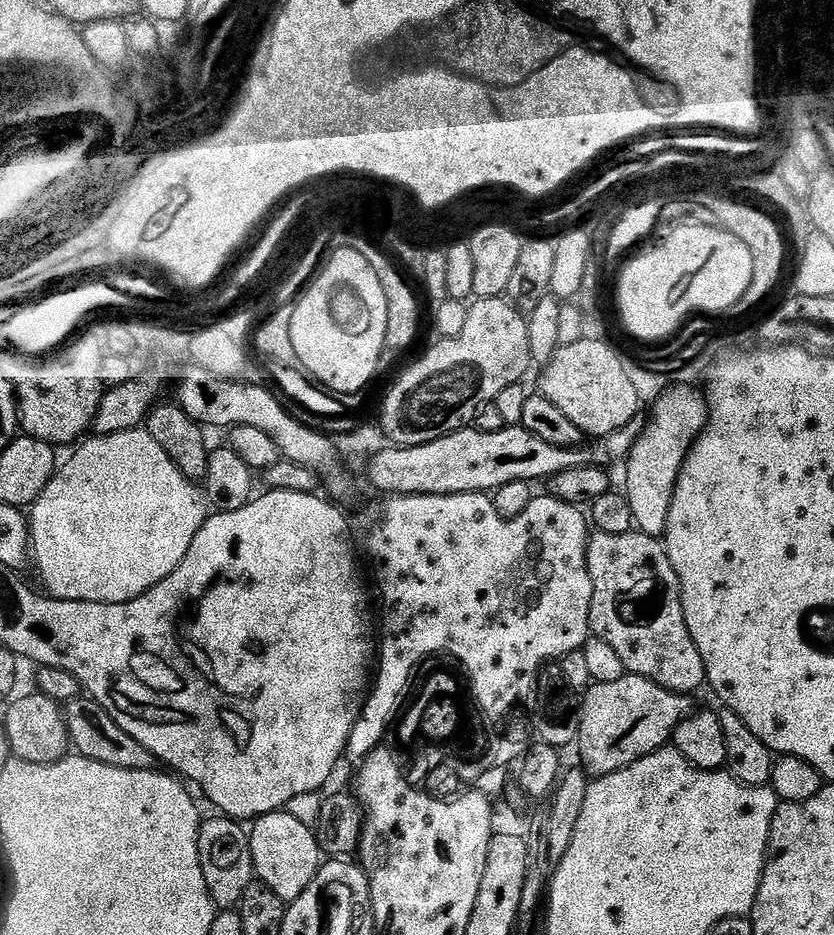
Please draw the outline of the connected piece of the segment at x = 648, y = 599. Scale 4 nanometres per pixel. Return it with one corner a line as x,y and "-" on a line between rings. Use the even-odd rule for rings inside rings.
593,531
588,538
588,573
592,579
592,601
588,615
588,627
597,640
614,646
618,658
622,658
625,673
652,680
671,692
696,694
705,683
702,654
690,638
686,618
680,601
680,583
670,566
663,543
657,537
638,531
626,534
602,534

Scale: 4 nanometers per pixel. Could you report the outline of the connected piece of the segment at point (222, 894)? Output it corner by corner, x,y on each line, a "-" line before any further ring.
216,814
213,817
213,820
205,819
200,826
198,854
202,862
202,878
206,878
206,890
210,890
210,898
216,904
217,909
232,910
239,905
242,894
246,894
246,890
254,883
254,862
252,861
250,832
243,823
223,814

